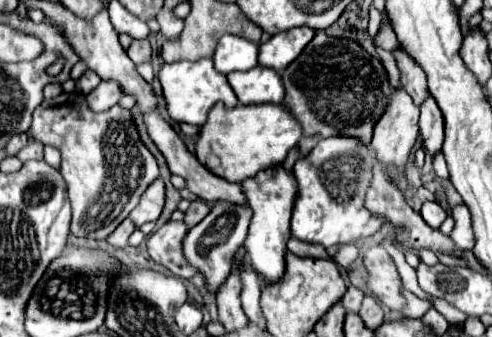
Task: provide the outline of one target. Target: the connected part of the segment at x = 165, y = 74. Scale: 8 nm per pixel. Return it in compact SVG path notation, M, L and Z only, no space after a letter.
M200 59L200 61L178 61L172 65L164 65L160 69L160 83L164 89L164 97L168 103L168 115L172 117L172 121L178 123L192 123L192 125L200 125L206 123L208 111L214 103L218 103L222 99L222 103L226 107L236 107L238 99L236 93L232 91L226 75L218 73L214 69L212 59Z

